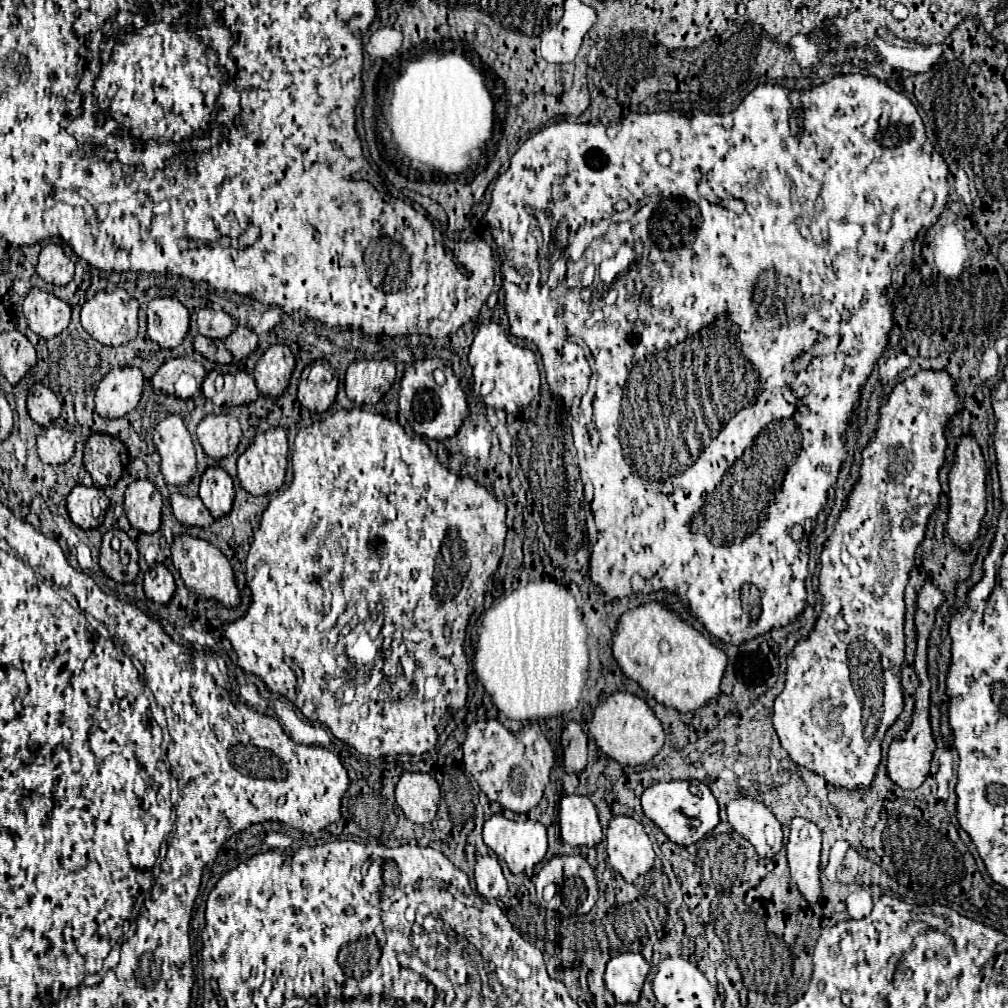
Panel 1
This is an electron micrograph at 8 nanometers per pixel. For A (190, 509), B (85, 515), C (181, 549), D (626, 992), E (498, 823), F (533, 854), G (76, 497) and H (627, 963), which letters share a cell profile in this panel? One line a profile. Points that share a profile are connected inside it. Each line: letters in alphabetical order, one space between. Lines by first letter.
A
B G
C
D H
E F

